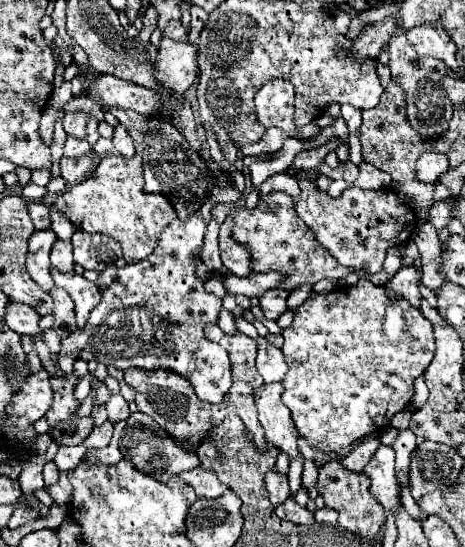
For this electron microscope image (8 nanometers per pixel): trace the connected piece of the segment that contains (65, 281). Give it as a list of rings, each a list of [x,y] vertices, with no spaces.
[[[51,269],[51,275],[55,279],[55,285],[65,289],[69,293],[69,297],[75,303],[75,317],[77,317],[77,327],[81,329],[87,323],[89,313],[93,311],[93,307],[101,301],[97,285],[87,281],[83,275],[77,273],[61,273],[57,269]]]

